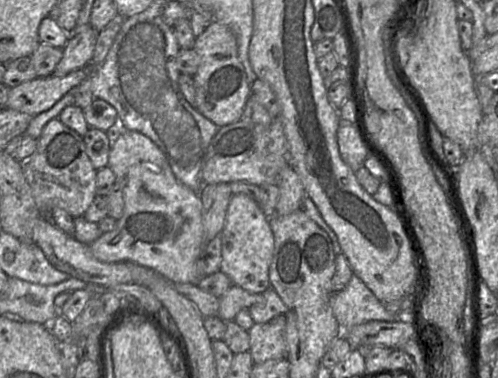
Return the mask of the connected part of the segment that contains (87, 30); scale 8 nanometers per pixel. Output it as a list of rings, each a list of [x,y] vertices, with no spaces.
[[[90,24],[75,28],[63,48],[63,57],[53,71],[55,76],[65,76],[91,63],[98,32]]]

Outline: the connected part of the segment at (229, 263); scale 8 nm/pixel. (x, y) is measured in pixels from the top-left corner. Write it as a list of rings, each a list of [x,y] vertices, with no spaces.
[[[233,194],[227,208],[225,223],[220,233],[222,248],[219,271],[227,275],[233,285],[252,293],[262,293],[270,288],[269,267],[274,250],[274,236],[269,224],[269,217],[263,213],[258,203],[249,196]]]

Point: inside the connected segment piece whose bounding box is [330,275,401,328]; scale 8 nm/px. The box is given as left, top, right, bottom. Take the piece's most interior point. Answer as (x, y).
(355, 304)

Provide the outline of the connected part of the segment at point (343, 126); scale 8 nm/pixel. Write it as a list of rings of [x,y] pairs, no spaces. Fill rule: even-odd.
[[[340,120],[337,143],[342,160],[352,171],[358,171],[369,156],[369,152],[361,141],[354,122]]]

